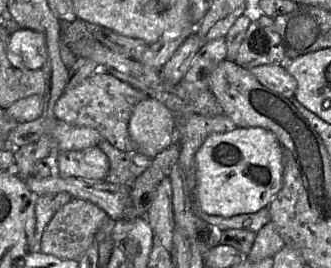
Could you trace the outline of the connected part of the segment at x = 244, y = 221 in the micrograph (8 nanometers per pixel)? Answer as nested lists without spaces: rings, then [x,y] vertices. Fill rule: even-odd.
[[[268,206],[254,213],[239,214],[231,217],[211,215],[201,210],[197,210],[197,214],[201,219],[213,225],[220,231],[228,229],[241,229],[258,232],[265,224],[271,221]]]

